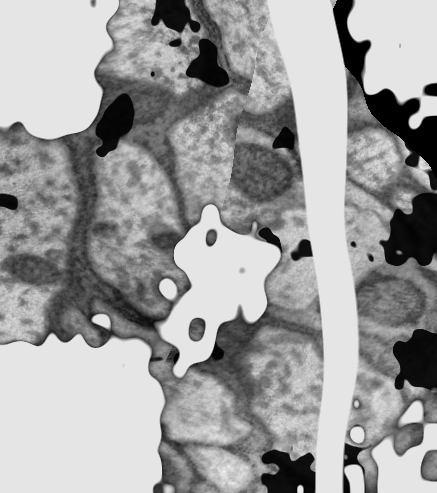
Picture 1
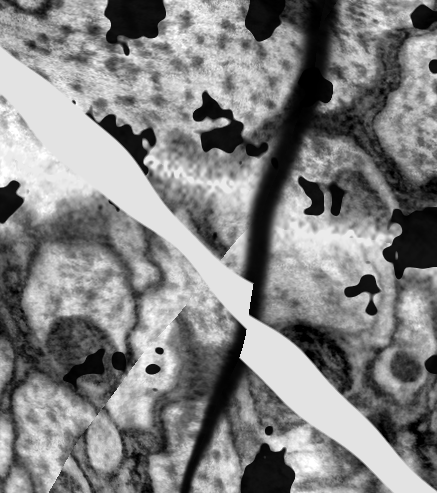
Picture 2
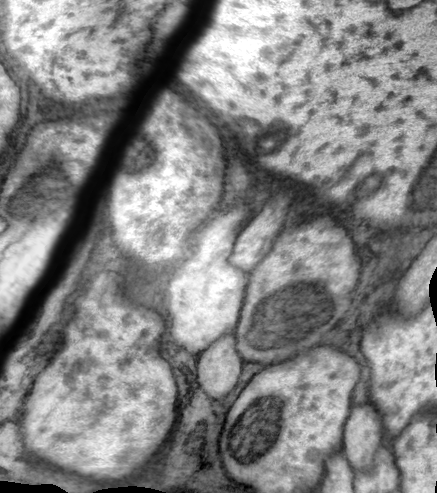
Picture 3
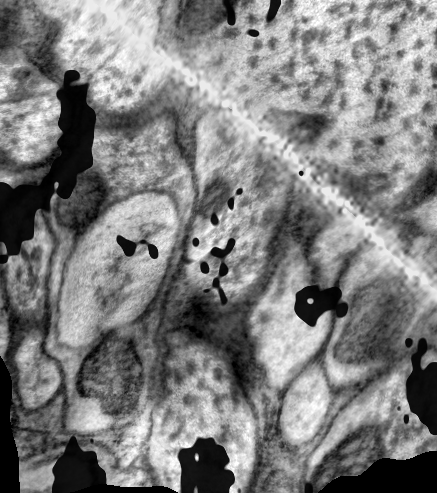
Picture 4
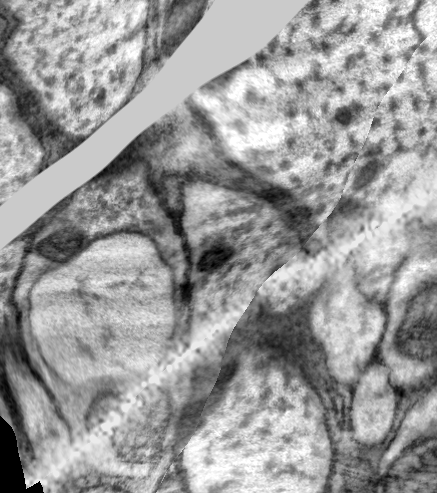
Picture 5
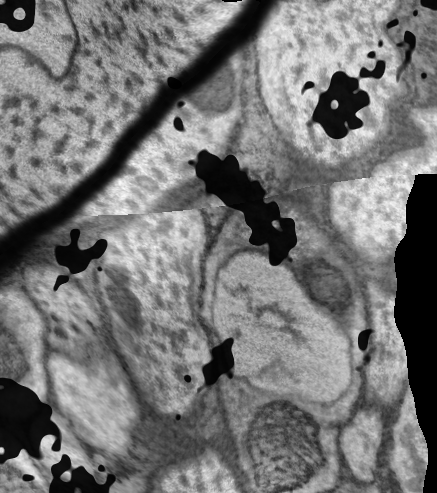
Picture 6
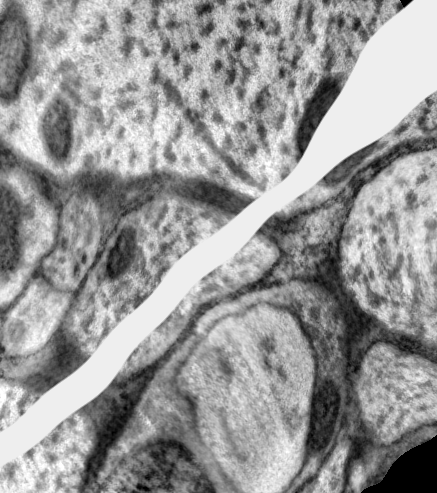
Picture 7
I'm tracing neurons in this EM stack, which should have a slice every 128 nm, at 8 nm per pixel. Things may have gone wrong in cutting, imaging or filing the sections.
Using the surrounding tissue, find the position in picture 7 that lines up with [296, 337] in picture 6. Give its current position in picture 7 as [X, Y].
[280, 426]

